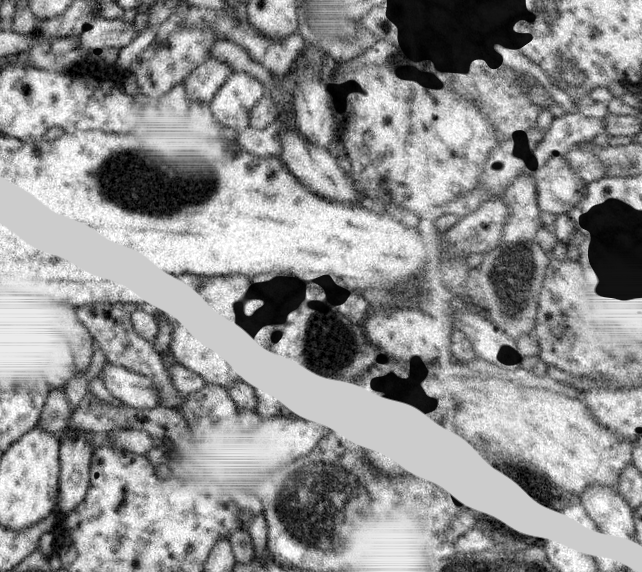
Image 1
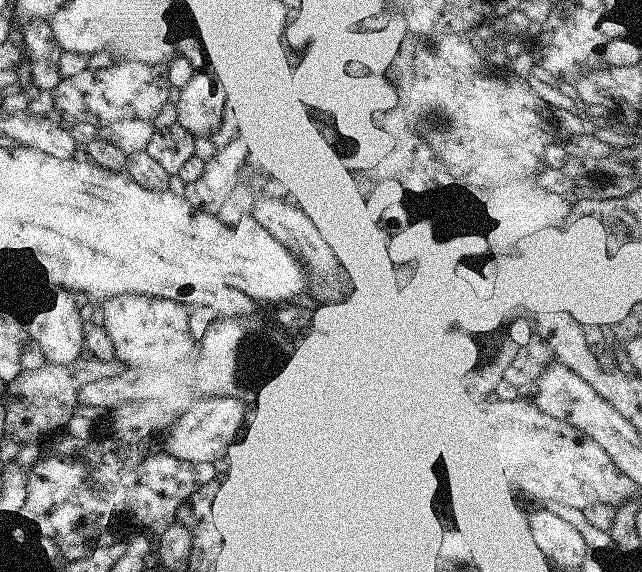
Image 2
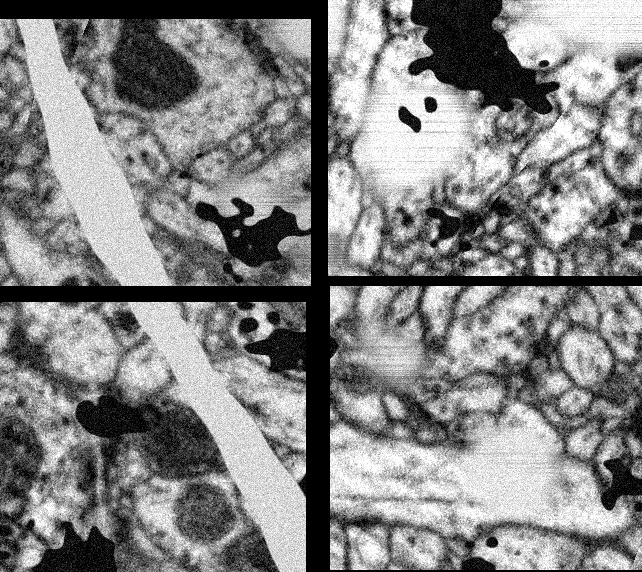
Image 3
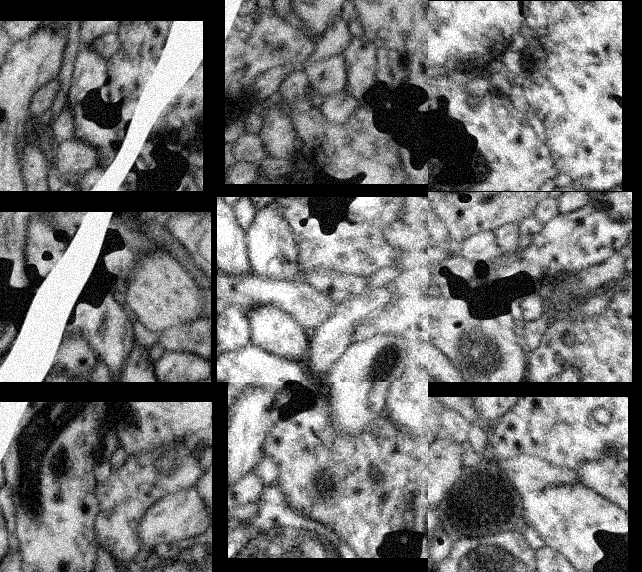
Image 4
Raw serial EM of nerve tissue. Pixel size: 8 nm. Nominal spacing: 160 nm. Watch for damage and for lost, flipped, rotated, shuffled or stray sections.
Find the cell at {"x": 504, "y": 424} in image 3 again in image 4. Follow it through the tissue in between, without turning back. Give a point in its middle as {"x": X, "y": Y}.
{"x": 206, "y": 237}

